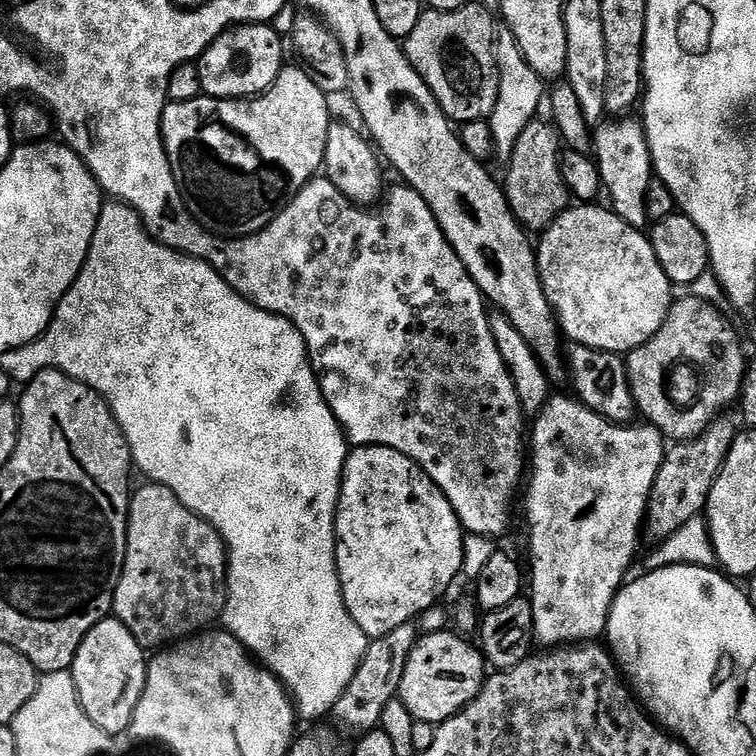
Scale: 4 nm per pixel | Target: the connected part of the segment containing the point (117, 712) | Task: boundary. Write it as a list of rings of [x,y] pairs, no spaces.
[[[109,618],[98,622],[90,634],[78,646],[78,654],[71,666],[71,674],[76,683],[80,705],[86,714],[109,736],[119,737],[119,732],[127,733],[132,727],[134,710],[142,698],[142,690],[148,673],[145,649],[126,630],[120,620]]]

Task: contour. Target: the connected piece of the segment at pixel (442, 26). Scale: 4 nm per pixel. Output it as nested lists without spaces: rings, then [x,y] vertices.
[[[470,2],[449,12],[425,10],[418,18],[418,26],[403,41],[408,61],[422,66],[420,77],[449,120],[487,121],[491,117],[498,98],[497,31],[498,20],[496,24],[491,10],[484,4]]]

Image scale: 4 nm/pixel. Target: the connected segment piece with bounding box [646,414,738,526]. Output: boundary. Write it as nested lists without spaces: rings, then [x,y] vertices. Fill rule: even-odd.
[[[721,414],[701,436],[673,443],[665,451],[654,490],[649,497],[649,512],[646,517],[649,525],[679,526],[690,522],[690,518],[701,515],[707,509],[710,490],[726,462],[726,454],[730,454],[730,446],[734,446],[737,431],[738,425],[728,414]]]

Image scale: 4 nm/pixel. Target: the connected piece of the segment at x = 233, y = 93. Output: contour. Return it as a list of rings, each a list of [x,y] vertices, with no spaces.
[[[271,23],[229,28],[200,56],[200,90],[219,100],[242,100],[267,92],[285,67],[284,44]]]

